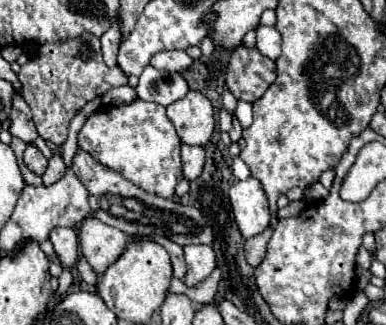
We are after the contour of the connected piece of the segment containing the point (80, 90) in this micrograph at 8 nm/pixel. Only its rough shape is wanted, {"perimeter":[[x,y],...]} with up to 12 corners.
{"perimeter":[[99,38],[45,44],[17,74],[43,140],[127,84]]}

